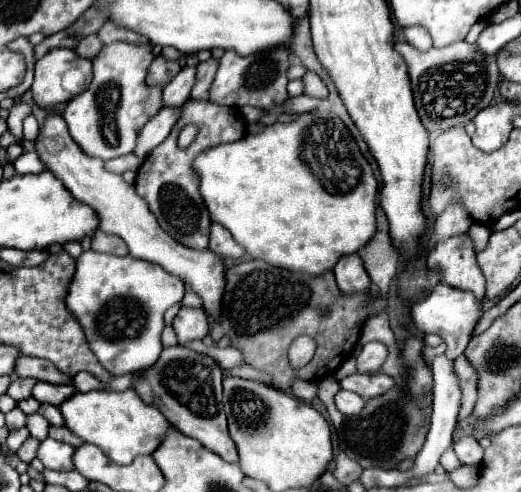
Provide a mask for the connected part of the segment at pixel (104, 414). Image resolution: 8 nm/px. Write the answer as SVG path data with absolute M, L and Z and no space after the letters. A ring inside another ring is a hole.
M129 388L123 392L113 390L91 390L91 392L75 392L59 406L65 426L77 434L83 442L95 444L107 454L107 458L115 464L131 464L135 456L151 454L163 440L169 430L169 422L159 412L159 408L145 404L141 396Z

